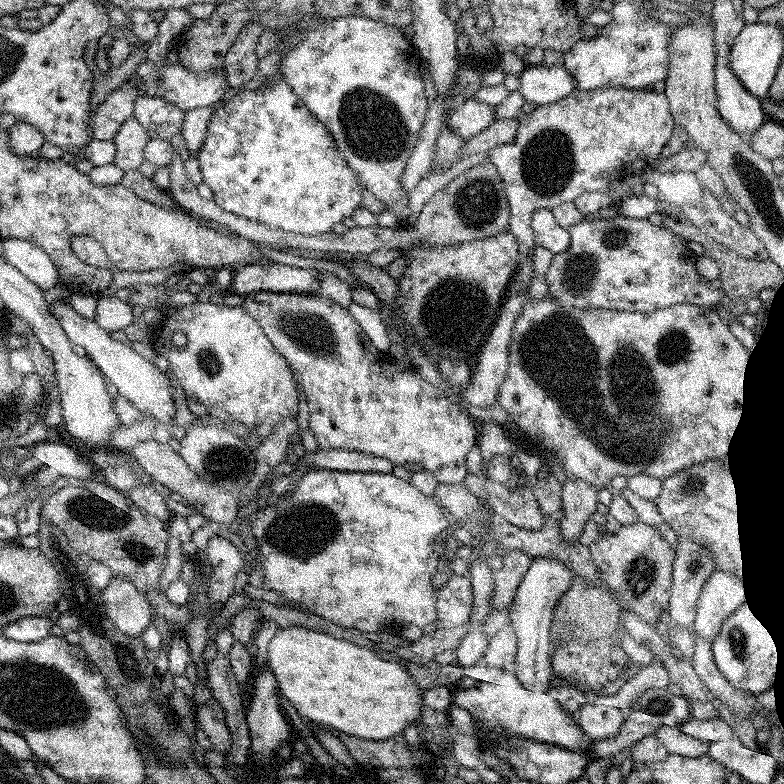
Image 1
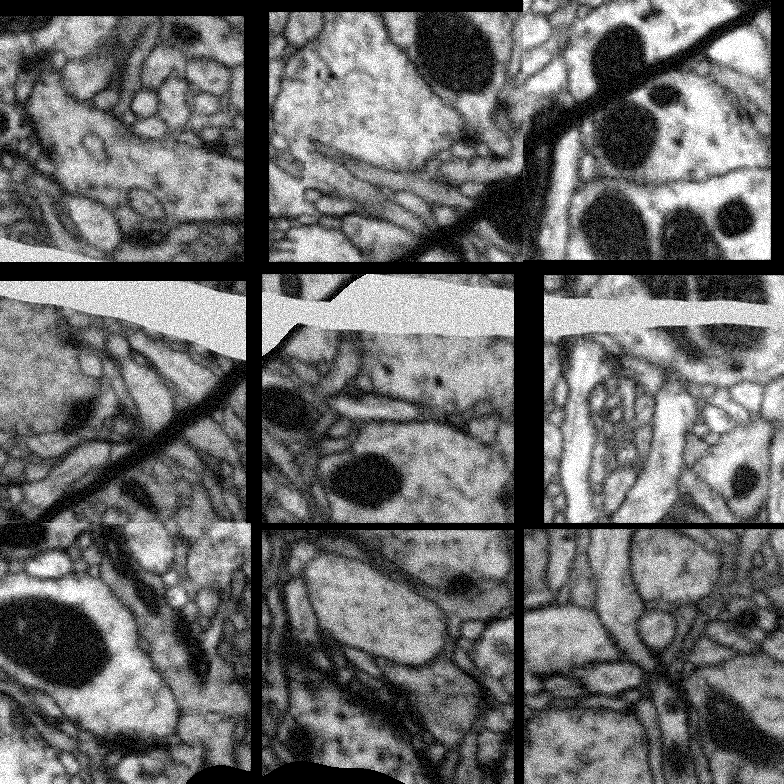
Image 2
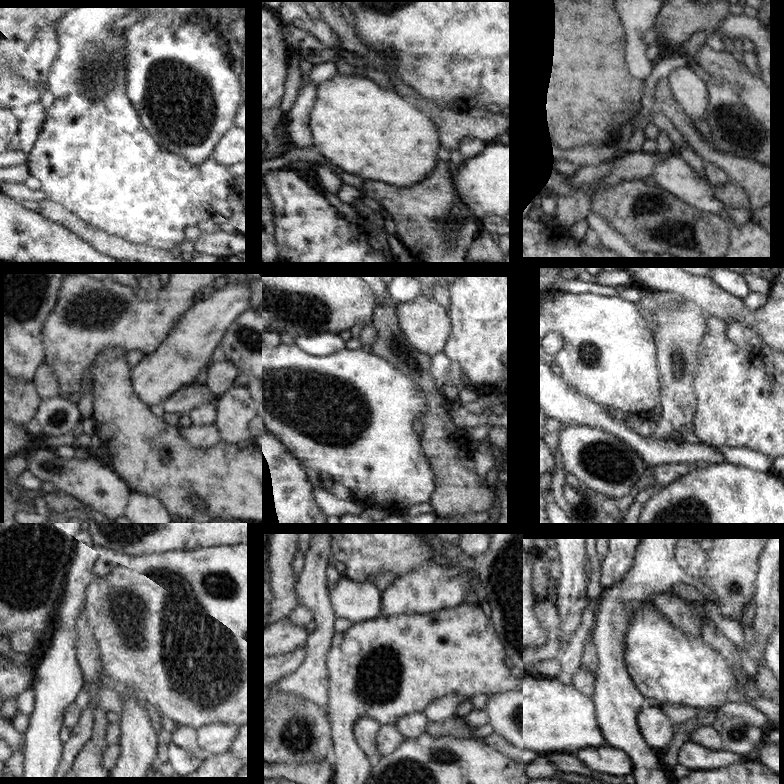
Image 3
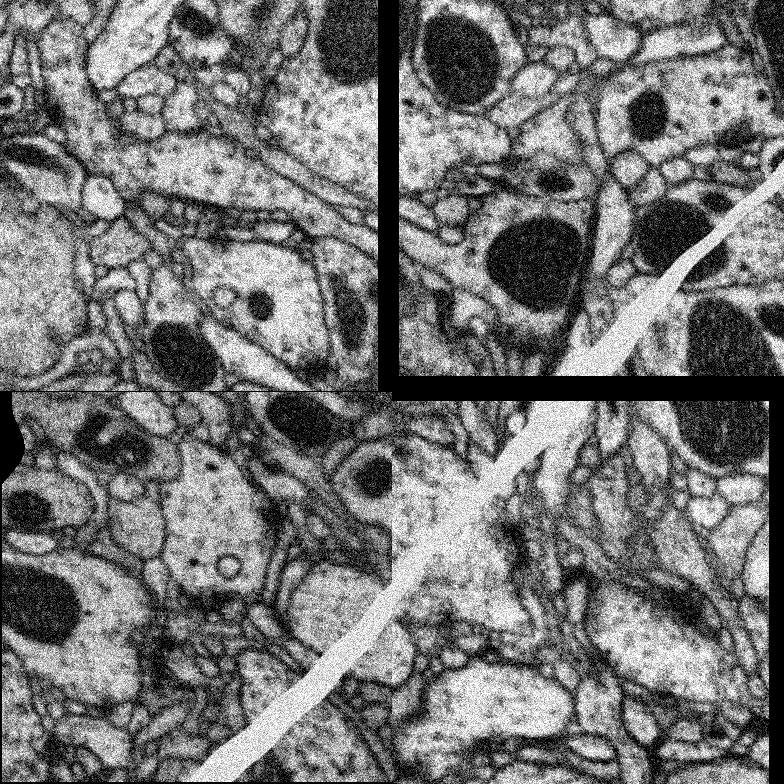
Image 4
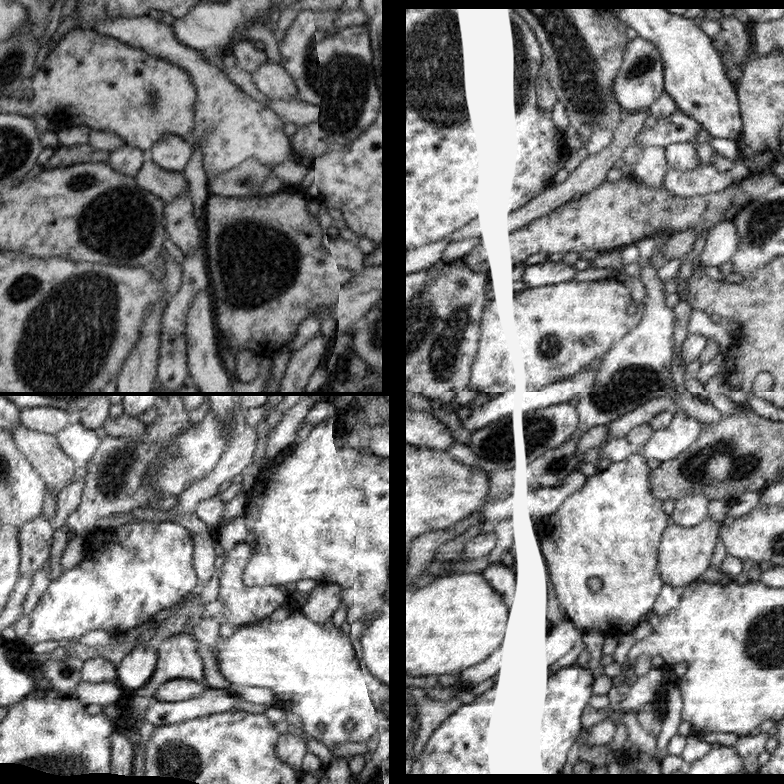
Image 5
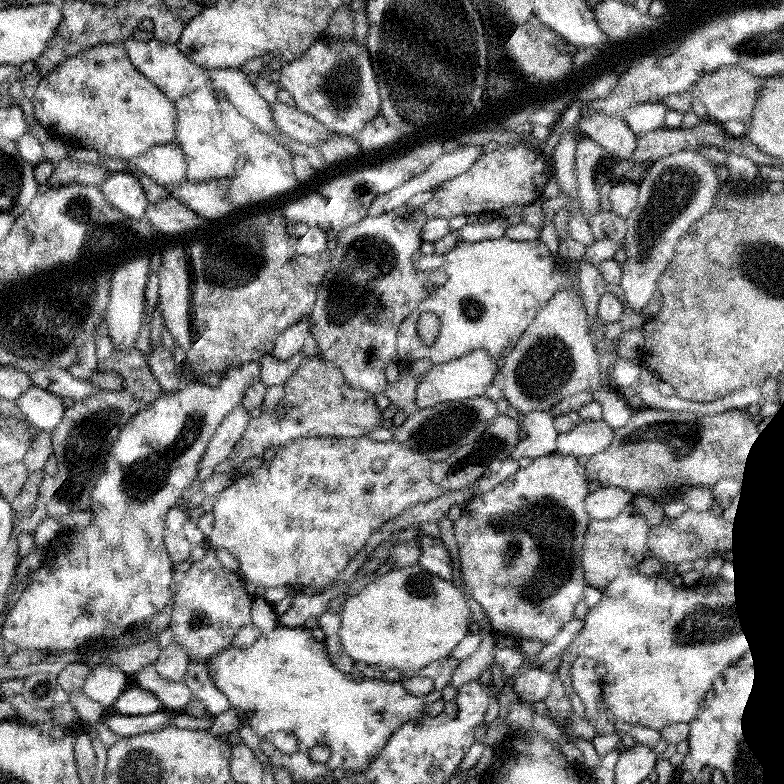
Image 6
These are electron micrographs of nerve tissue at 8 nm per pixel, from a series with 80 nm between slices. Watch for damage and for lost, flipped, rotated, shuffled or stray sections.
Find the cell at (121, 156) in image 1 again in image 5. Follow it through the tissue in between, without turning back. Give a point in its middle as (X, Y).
(650, 169)

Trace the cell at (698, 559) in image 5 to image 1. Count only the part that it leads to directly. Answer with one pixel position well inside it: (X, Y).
(124, 603)

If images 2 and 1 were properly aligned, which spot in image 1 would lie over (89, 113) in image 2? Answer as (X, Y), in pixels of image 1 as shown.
(38, 164)

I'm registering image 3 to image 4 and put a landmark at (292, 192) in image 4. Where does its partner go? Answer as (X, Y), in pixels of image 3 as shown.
(64, 243)

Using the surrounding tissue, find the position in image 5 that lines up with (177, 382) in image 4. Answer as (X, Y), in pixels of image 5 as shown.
(631, 406)

